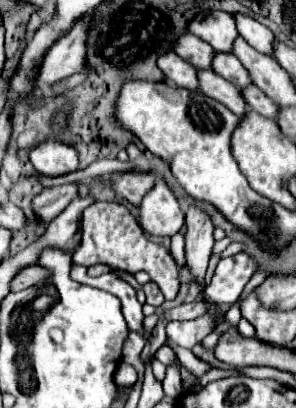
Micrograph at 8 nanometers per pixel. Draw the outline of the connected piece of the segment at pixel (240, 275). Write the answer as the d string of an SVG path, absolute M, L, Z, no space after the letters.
M240 252L230 258L220 258L210 284L204 288L204 296L212 302L232 304L238 300L242 288L256 272L254 260Z

